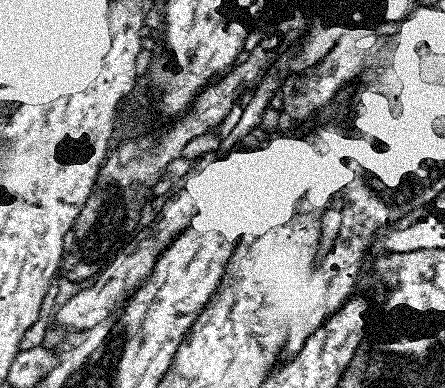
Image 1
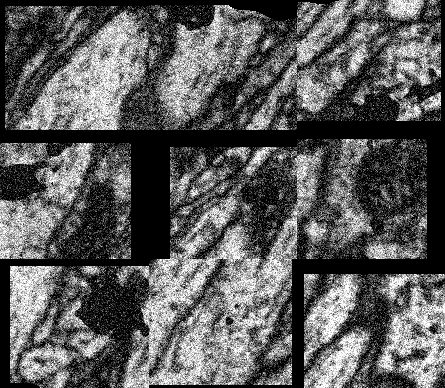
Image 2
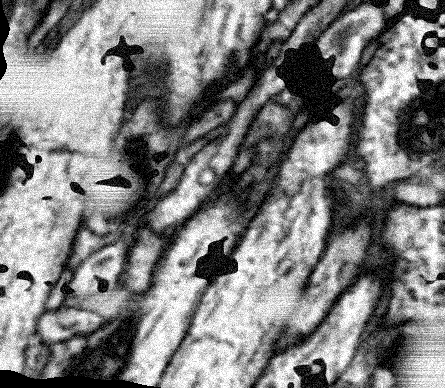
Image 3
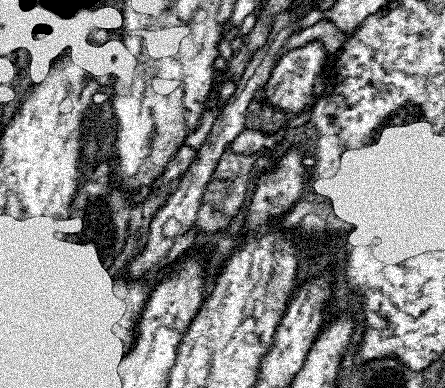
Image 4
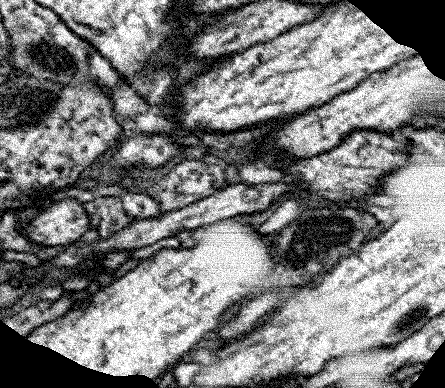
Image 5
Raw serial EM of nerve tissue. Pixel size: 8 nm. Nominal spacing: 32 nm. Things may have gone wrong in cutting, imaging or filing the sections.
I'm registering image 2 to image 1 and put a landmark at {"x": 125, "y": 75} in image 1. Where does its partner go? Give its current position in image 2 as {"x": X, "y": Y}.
{"x": 141, "y": 73}

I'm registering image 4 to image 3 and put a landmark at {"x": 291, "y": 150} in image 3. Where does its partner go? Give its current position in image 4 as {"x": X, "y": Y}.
{"x": 252, "y": 192}

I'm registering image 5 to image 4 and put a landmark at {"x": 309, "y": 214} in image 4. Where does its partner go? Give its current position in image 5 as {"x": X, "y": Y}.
{"x": 140, "y": 112}

